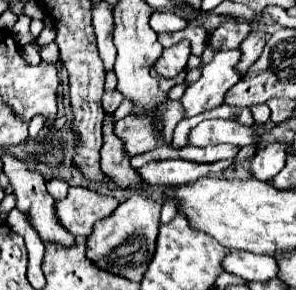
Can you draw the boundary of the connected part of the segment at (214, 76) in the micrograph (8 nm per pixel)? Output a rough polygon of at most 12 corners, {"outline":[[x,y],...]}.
{"outline":[[240,49],[218,51],[180,99],[186,117],[222,105]]}

